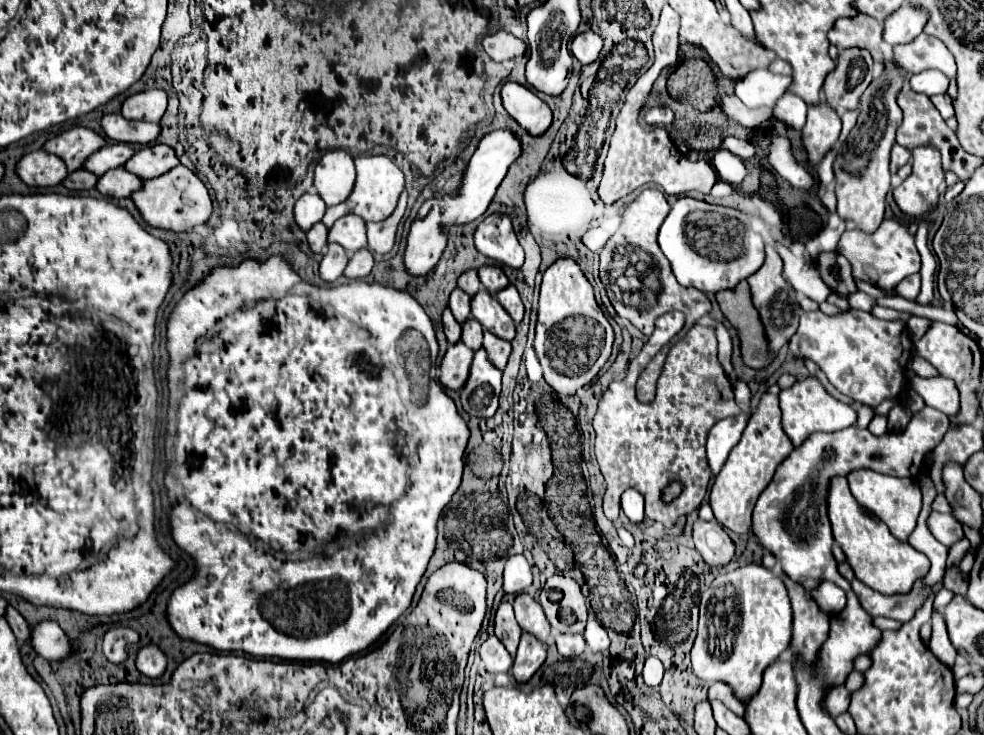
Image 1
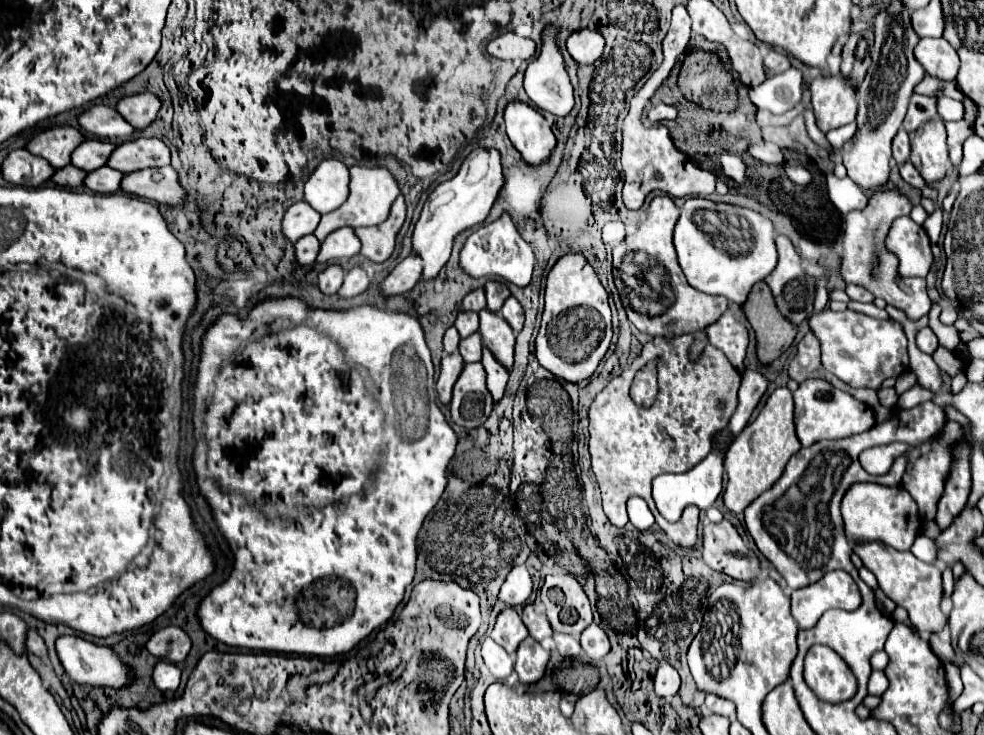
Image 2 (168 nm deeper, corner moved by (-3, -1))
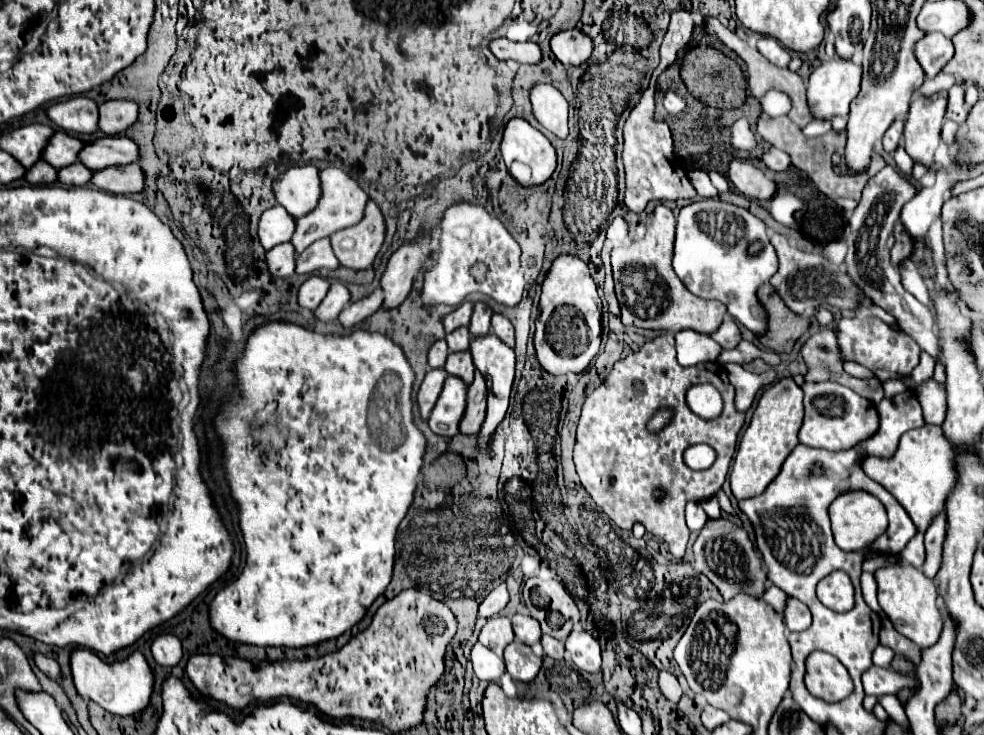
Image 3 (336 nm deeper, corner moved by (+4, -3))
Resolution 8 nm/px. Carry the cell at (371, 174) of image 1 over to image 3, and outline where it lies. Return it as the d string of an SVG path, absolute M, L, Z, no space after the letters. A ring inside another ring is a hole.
M328 166L328 168L320 170L320 182L322 182L322 194L320 194L316 208L300 218L294 218L296 230L290 238L290 244L294 246L296 254L304 252L312 242L316 242L320 238L328 238L332 232L336 232L340 228L348 228L352 224L358 224L364 204L368 202L366 192L344 170L340 170L336 166Z

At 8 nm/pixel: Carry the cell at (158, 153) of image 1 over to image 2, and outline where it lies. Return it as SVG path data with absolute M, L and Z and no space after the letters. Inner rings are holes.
M135 138L117 146L107 164L123 174L131 174L145 168L169 166L171 152L159 138Z

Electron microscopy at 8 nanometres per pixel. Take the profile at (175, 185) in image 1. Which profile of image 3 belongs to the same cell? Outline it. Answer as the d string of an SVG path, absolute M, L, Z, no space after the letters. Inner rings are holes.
M138 164L108 166L104 170L96 170L90 184L112 194L132 194L144 188L144 174Z

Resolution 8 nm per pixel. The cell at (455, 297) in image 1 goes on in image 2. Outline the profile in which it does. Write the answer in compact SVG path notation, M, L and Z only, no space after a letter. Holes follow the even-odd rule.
M461 310L461 312L459 312L459 316L457 316L457 320L455 320L455 326L457 326L457 330L459 330L461 338L471 336L471 334L479 328L479 316L477 316L477 312Z

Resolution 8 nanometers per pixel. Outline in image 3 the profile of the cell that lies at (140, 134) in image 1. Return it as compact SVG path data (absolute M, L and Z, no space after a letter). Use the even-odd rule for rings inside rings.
M74 96L52 104L46 110L46 116L66 132L92 134L98 130L98 106L94 100L84 96Z

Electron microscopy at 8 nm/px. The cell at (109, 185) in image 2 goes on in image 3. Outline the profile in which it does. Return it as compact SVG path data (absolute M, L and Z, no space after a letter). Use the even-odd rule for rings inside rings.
M70 164L58 170L58 182L66 186L88 186L88 180L92 178L92 170L84 168L84 164Z

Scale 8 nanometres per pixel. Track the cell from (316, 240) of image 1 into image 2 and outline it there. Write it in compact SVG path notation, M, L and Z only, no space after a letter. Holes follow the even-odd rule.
M307 234L301 240L297 240L295 256L297 256L299 264L303 264L303 266L313 264L317 254L319 254L319 246L321 246L321 242L315 238L315 234Z

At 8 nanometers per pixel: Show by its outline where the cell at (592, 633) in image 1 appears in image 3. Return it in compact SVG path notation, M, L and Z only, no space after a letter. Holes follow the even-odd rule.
M574 628L565 642L567 654L579 672L599 672L602 665L601 647L584 628Z

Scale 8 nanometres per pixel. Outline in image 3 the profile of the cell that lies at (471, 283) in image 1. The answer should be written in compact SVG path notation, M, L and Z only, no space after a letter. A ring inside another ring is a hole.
M464 302L460 304L454 312L450 312L446 318L444 318L444 330L446 334L448 332L454 332L456 328L462 328L462 326L468 326L470 324L470 316L472 316L472 304L470 302Z

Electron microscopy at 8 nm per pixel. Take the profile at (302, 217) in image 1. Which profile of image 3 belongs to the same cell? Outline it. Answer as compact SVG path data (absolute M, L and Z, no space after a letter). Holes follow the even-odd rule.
M280 206L268 208L258 222L258 238L262 248L270 250L276 244L288 242L288 236L292 236L292 228L294 228L294 218L290 218L288 212L284 212L284 208Z

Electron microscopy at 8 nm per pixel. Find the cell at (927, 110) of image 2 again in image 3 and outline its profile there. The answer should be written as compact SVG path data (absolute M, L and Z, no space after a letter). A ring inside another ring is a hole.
M940 72L938 76L934 76L934 78L930 78L930 80L926 80L922 86L920 86L920 90L918 90L918 94L922 94L922 96L930 96L932 92L942 92L942 90L948 90L948 88L952 88L954 86L954 82L956 82L956 78L952 76L952 74L944 74L944 72Z

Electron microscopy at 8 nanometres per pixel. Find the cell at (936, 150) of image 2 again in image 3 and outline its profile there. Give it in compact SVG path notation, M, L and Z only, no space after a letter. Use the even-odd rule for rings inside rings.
M948 92L918 96L912 100L904 128L904 146L912 160L932 166L934 152L940 144L946 102Z

